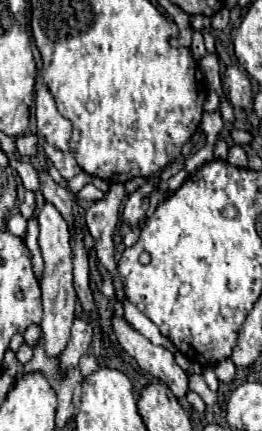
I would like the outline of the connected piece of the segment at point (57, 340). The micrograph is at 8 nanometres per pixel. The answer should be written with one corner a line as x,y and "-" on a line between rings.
45,201
37,215
39,223
39,247
45,261
45,271
41,279
41,291
43,291
43,321
41,321
41,339
43,349
47,349
49,357
59,357
69,341
69,331
75,319
77,311
77,295
73,289
73,251
71,251
71,233
67,227
67,221
61,217
61,213

